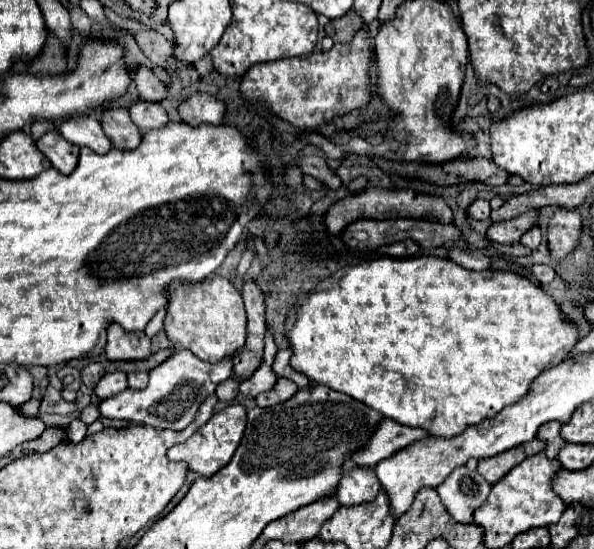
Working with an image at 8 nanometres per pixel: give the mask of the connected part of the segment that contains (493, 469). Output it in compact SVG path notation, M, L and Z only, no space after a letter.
M531 439L529 443L523 443L523 445L517 445L513 449L507 449L495 457L487 457L487 459L481 459L479 465L477 465L477 471L491 483L495 485L507 471L511 471L515 465L519 465L525 457L531 457L539 451L545 449L545 441L541 439Z

